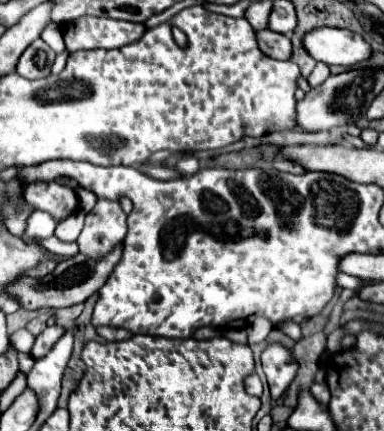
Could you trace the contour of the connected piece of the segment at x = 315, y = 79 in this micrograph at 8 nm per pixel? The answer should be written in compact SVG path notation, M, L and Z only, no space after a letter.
M317 63L315 65L315 69L313 69L313 73L309 75L309 85L311 87L317 87L317 85L321 85L327 77L331 75L331 71L329 71L329 65L325 65L325 63Z

